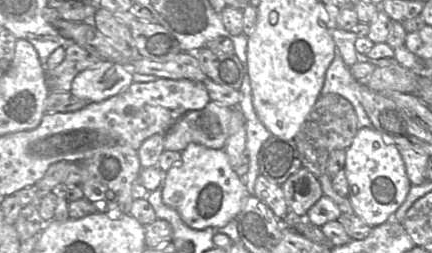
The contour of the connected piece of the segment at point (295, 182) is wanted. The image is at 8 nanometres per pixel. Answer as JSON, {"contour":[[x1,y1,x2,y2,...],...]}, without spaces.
{"contour":[[301,167,281,184,290,212,306,217,308,210,323,196,318,179,305,167]]}

